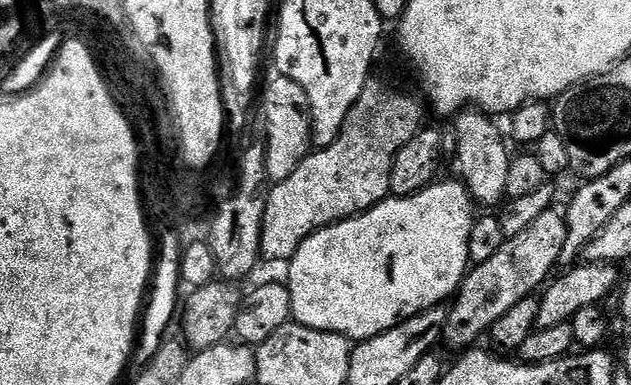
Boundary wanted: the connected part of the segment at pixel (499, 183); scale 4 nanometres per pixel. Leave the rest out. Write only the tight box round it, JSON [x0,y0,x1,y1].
[453,111,511,206]

